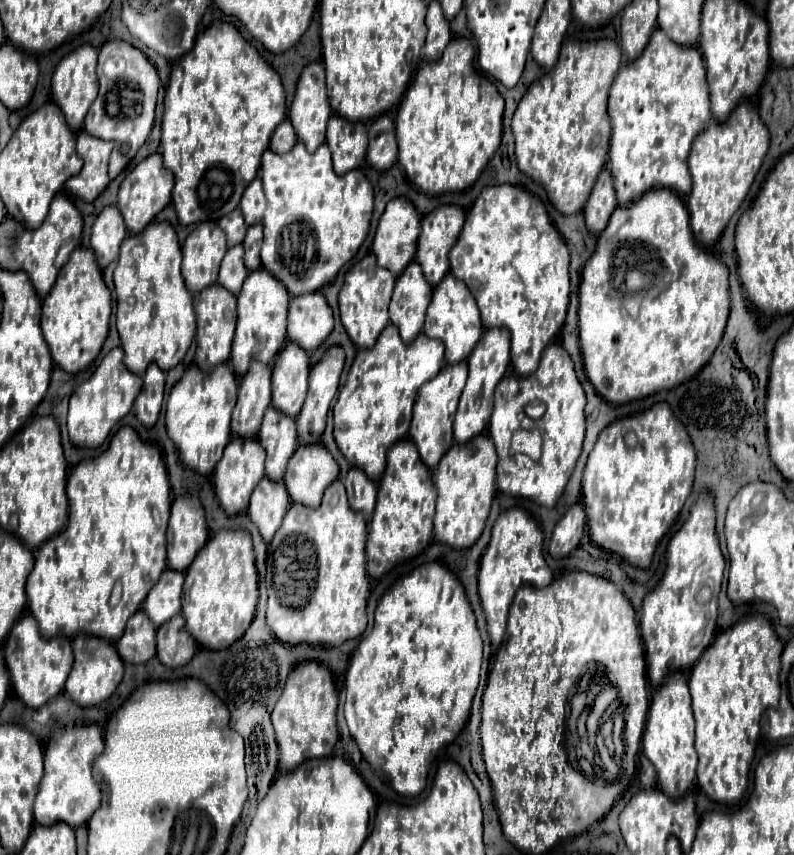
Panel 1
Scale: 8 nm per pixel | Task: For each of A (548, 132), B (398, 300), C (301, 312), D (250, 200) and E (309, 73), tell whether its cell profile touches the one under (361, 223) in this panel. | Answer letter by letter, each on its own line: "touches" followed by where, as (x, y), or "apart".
A: apart
B: apart
C: touches (305, 293)
D: touches (264, 197)
E: touches (306, 148)

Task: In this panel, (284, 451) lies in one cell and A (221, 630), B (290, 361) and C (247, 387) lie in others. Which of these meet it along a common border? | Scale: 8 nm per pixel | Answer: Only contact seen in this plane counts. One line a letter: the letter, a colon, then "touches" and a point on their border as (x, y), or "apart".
A: apart
B: touches (282, 412)
C: touches (262, 420)

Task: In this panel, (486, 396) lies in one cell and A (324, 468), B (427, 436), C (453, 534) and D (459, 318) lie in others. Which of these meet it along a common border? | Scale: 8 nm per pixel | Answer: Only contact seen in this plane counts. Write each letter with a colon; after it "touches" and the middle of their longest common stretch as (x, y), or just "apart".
A: apart
B: touches (459, 401)
C: touches (470, 440)
D: touches (475, 345)

